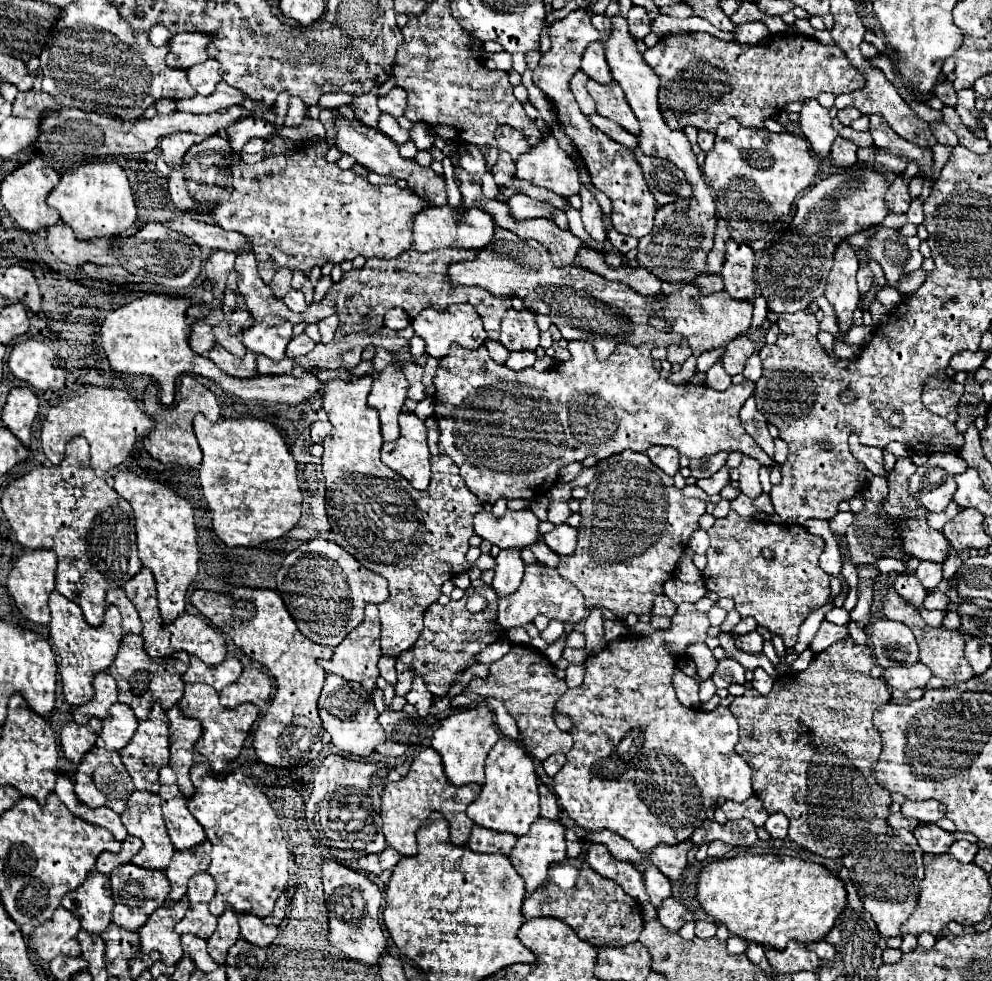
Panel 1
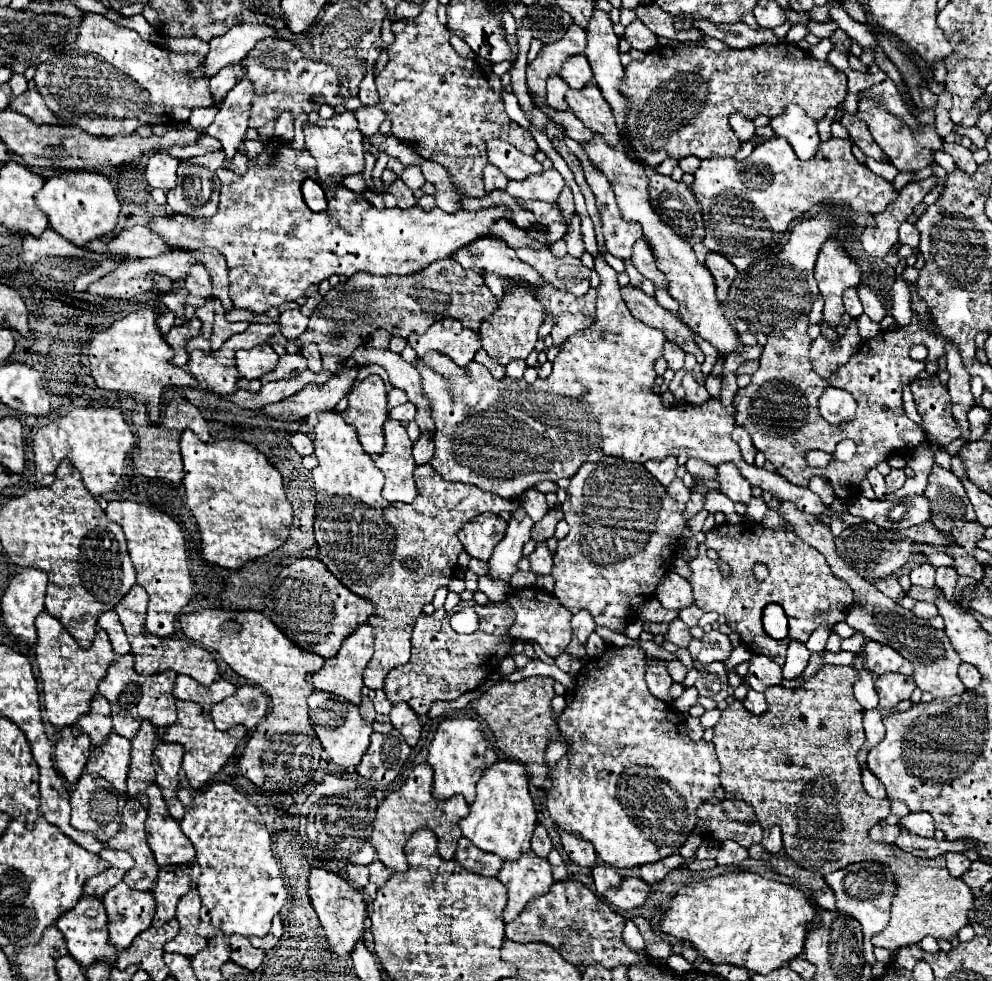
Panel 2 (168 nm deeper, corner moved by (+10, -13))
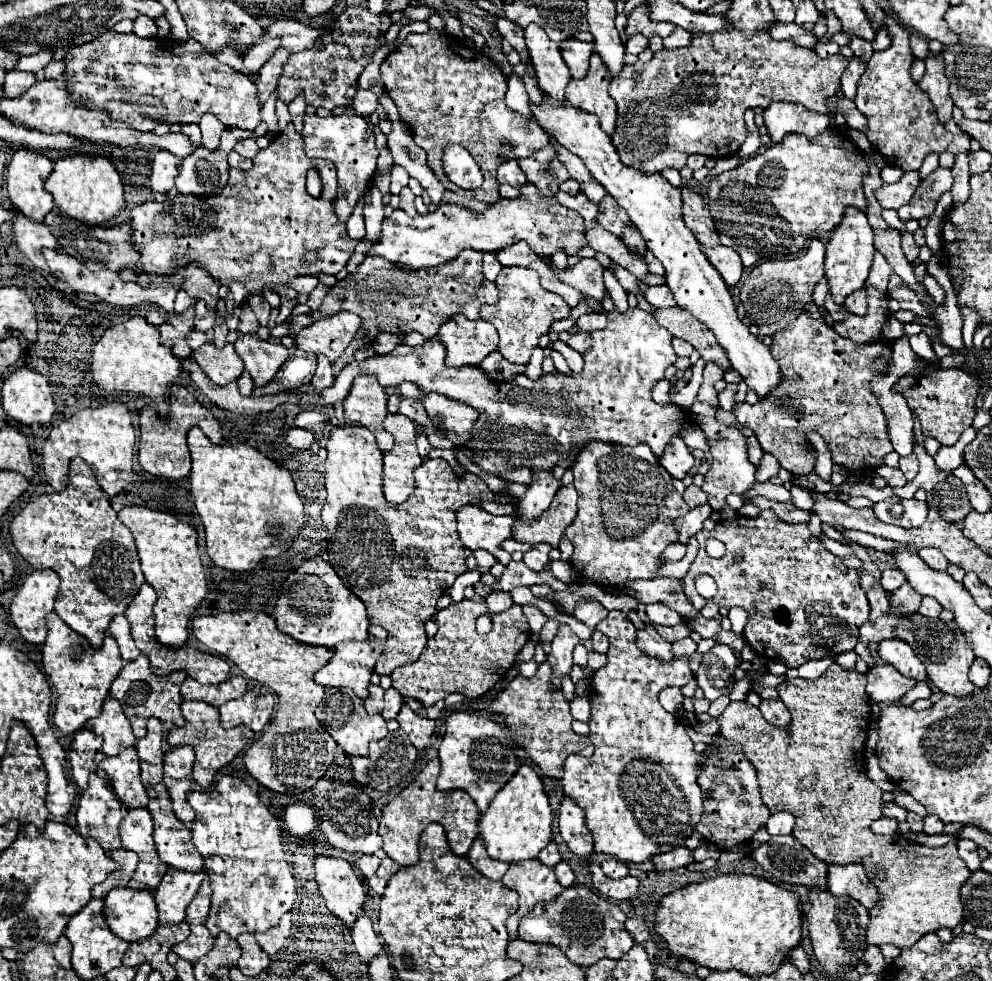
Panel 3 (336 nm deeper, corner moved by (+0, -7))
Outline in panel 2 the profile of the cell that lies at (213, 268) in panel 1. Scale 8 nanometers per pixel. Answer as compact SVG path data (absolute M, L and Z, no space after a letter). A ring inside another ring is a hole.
M202 264L192 266L192 270L188 272L188 276L184 280L184 288L192 298L210 298L212 284L210 284L210 276Z

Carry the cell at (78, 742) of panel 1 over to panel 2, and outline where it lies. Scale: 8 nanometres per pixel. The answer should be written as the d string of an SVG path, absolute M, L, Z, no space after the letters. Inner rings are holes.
M86 734L68 736L56 744L56 748L54 748L56 764L62 772L62 776L70 784L76 784L78 778L82 776L84 766L86 766L88 756L90 756L91 747L90 738Z

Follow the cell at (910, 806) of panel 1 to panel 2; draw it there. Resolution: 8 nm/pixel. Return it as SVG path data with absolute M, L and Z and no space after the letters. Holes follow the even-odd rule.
M926 812L908 814L908 816L904 816L900 820L900 824L904 828L908 828L912 834L918 834L918 836L924 836L924 838L932 838L934 836L934 820Z

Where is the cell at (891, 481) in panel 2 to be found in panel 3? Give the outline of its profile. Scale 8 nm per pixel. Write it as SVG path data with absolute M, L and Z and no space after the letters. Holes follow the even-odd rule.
M914 454L904 456L904 458L900 458L900 466L898 466L898 468L904 472L906 480L910 482L910 480L914 480L916 474L918 474L918 458L914 458Z

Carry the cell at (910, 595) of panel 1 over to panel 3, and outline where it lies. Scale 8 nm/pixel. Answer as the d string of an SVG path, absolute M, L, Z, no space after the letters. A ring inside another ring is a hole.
M884 570L882 572L882 588L884 590L898 590L898 586L902 586L906 582L906 576L900 570Z

